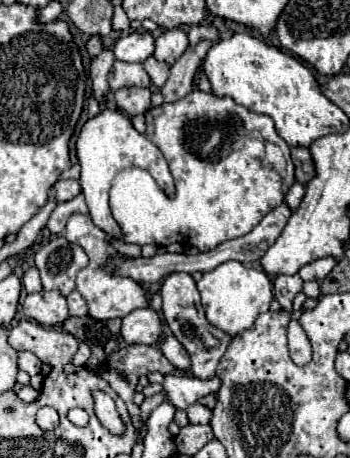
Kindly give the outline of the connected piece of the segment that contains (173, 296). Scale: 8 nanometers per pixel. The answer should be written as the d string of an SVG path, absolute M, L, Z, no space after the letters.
M171 273L161 287L161 297L163 297L163 317L169 325L169 329L173 331L175 339L185 347L185 351L191 357L191 373L195 377L213 377L215 369L219 365L219 359L225 355L229 343L231 343L231 335L213 327L207 319L205 319L205 309L199 301L199 293L195 287L195 281L191 275L187 273Z

